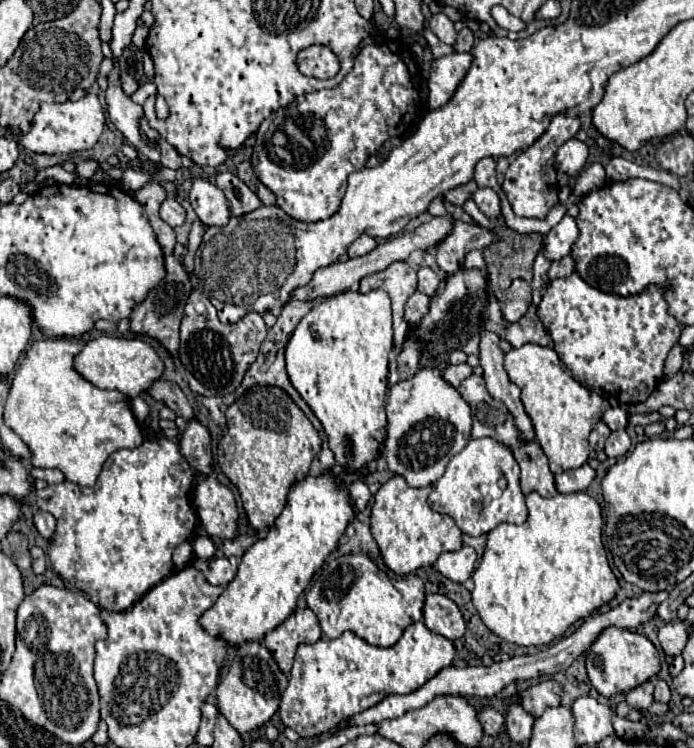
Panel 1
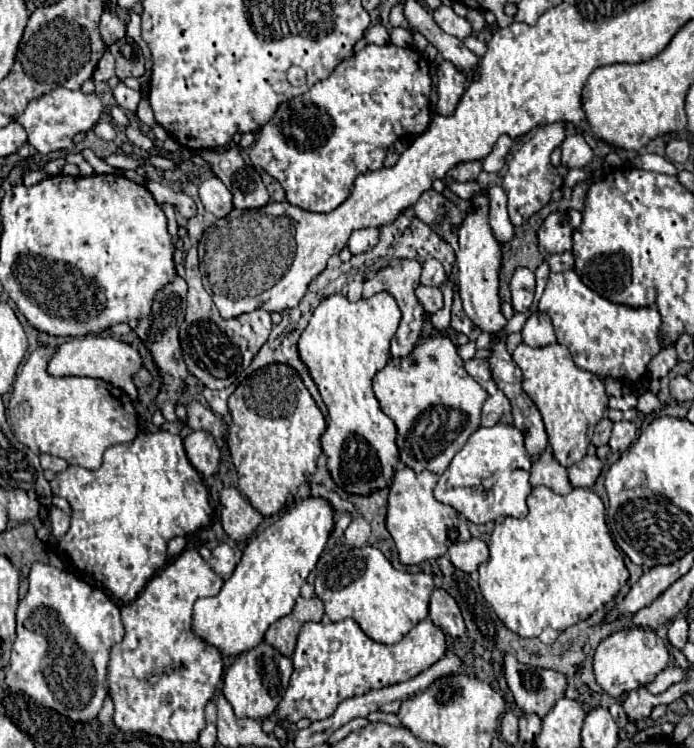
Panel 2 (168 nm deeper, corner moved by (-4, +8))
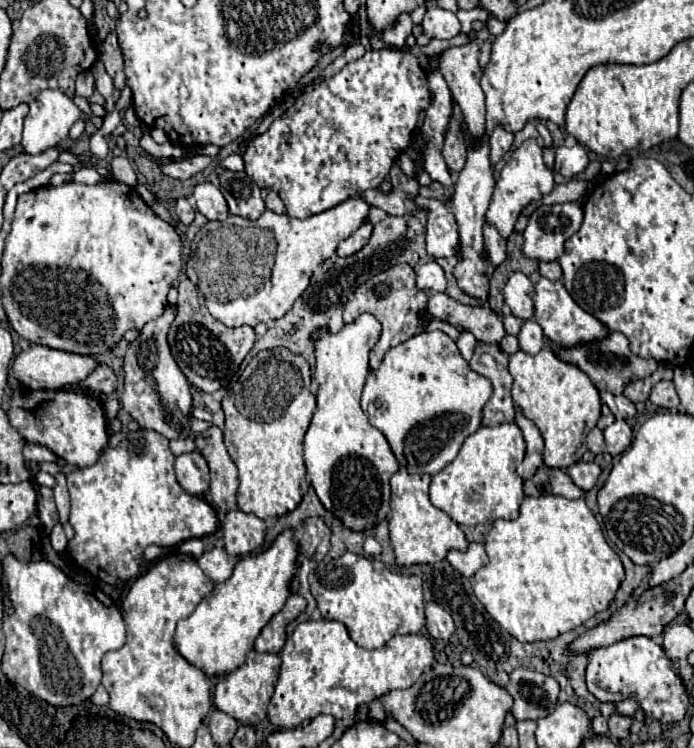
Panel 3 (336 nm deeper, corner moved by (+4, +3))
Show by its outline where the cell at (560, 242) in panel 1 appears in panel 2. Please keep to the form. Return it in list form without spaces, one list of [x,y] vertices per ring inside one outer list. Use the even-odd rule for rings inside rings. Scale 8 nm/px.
[[[578,210],[552,212],[538,230],[538,246],[546,254],[562,254],[572,250],[572,234],[580,226],[582,214]]]

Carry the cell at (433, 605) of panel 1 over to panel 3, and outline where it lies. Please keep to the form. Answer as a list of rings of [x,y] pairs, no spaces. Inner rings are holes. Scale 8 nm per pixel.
[[[438,603],[426,605],[426,629],[438,641],[450,641],[454,635],[454,621],[448,611],[444,611]]]

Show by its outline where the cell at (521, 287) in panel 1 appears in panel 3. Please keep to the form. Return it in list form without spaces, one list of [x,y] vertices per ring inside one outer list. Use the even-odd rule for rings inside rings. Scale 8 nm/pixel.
[[[514,273],[504,287],[504,301],[512,309],[512,315],[520,319],[530,319],[534,315],[532,305],[532,283],[524,273]]]

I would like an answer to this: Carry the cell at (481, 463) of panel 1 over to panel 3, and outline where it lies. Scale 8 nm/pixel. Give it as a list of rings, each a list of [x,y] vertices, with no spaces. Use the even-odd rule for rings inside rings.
[[[516,423],[480,427],[464,441],[456,459],[432,477],[432,505],[448,513],[458,525],[490,523],[500,517],[516,519],[520,513],[520,503],[524,499],[522,479],[516,475],[516,467],[524,459],[524,449],[524,437]]]

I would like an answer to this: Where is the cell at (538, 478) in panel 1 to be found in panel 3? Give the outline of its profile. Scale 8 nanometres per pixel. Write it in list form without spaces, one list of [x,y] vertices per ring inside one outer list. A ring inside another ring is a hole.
[[[542,465],[536,475],[528,481],[524,481],[524,493],[530,497],[538,497],[538,495],[560,495],[566,499],[578,499],[584,495],[582,489],[578,489],[570,477],[566,475],[566,471],[562,469],[552,469]]]

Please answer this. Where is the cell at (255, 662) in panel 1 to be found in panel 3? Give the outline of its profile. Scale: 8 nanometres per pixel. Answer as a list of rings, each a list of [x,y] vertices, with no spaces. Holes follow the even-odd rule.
[[[254,653],[252,659],[246,659],[244,665],[224,675],[214,689],[214,705],[236,719],[242,725],[258,725],[266,719],[268,703],[274,695],[274,687],[280,673],[280,657],[272,653]]]

